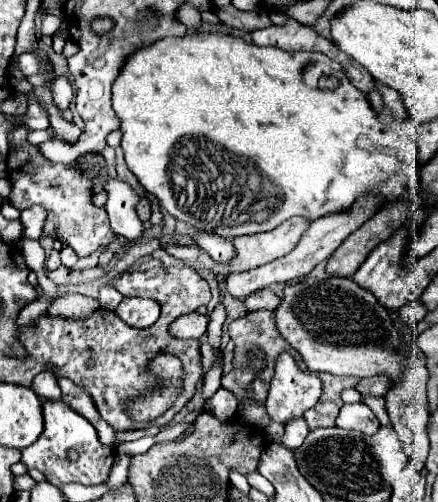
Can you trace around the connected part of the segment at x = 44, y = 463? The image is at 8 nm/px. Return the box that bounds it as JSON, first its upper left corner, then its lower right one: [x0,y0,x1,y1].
[21,400,115,486]

